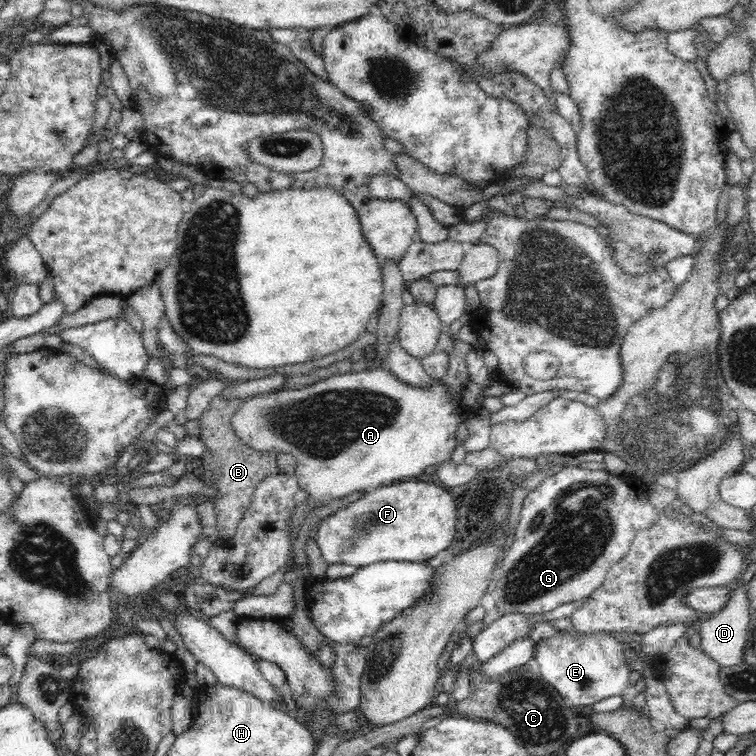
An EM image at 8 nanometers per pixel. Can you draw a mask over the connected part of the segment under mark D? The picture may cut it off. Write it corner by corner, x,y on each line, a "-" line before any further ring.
747,584
732,587
731,597
727,605
719,611
709,613
695,623
694,632
700,636
701,649
715,660
720,667
732,667
743,661
744,647
748,638
748,627
750,626
749,600
747,597

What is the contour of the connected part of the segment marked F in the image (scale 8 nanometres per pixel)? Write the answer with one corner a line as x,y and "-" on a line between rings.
406,480
369,489
357,501
329,515
319,524
317,539
320,552
328,564
349,564
359,569
375,562
428,562
436,554
444,554
454,538
454,526
456,502
450,496
450,490
435,480

